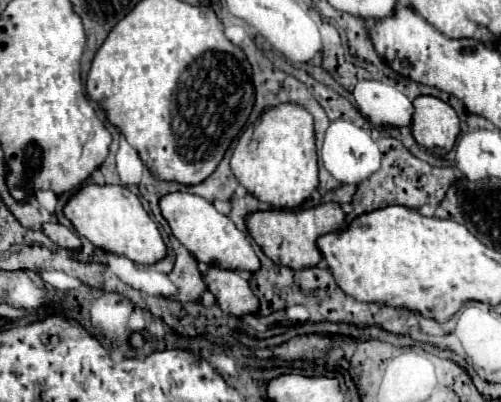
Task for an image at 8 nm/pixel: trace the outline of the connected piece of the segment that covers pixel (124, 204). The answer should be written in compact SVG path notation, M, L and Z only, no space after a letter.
M87 183L67 199L63 213L73 223L75 231L87 237L99 249L125 255L135 263L147 263L147 265L157 263L159 259L165 257L165 243L159 235L157 225L143 209L139 197L133 195L123 185Z

